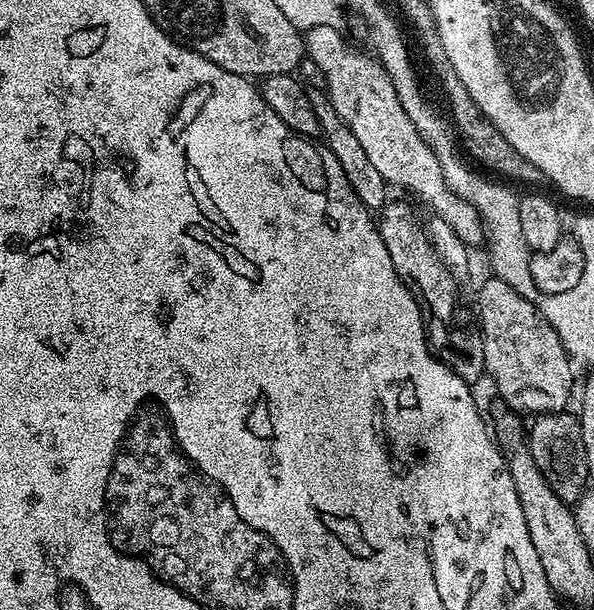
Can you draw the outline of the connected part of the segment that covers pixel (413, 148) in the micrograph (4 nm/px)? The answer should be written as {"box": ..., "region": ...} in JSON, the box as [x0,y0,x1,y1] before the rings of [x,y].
{"box":[304,25,484,247],"region":[[[331,25],[312,27],[305,30],[304,33],[306,56],[316,59],[320,71],[324,71],[324,79],[328,79],[326,92],[330,94],[330,102],[332,107],[336,107],[340,119],[344,119],[344,123],[348,123],[348,127],[352,127],[352,135],[356,135],[360,147],[364,147],[364,151],[368,155],[368,160],[374,164],[376,171],[380,171],[380,175],[387,183],[391,186],[399,185],[400,188],[415,193],[424,204],[431,205],[434,208],[433,212],[442,217],[456,231],[456,235],[466,246],[475,247],[481,241],[483,244],[484,222],[478,213],[478,208],[472,203],[468,203],[463,197],[456,196],[447,187],[444,171],[440,167],[440,159],[436,159],[432,147],[428,147],[428,143],[420,135],[420,131],[416,131],[416,123],[412,123],[412,119],[408,117],[408,111],[404,111],[404,107],[400,105],[394,81],[386,72],[386,68],[373,56],[367,55],[365,57],[362,53],[353,53],[349,43],[342,38],[342,35],[344,35],[342,29],[337,29]]]}

